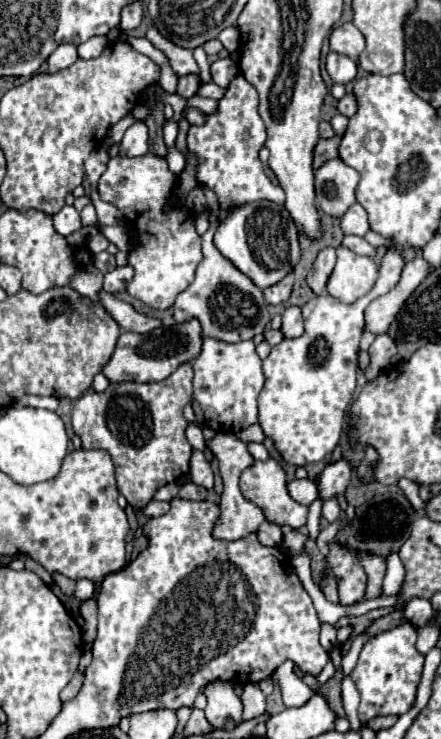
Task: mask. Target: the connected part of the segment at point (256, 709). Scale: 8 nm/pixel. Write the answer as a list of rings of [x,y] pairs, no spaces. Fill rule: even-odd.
[[[244,684],[244,694],[242,694],[242,704],[244,704],[244,720],[252,720],[264,714],[266,710],[266,696],[262,694],[258,684]]]

